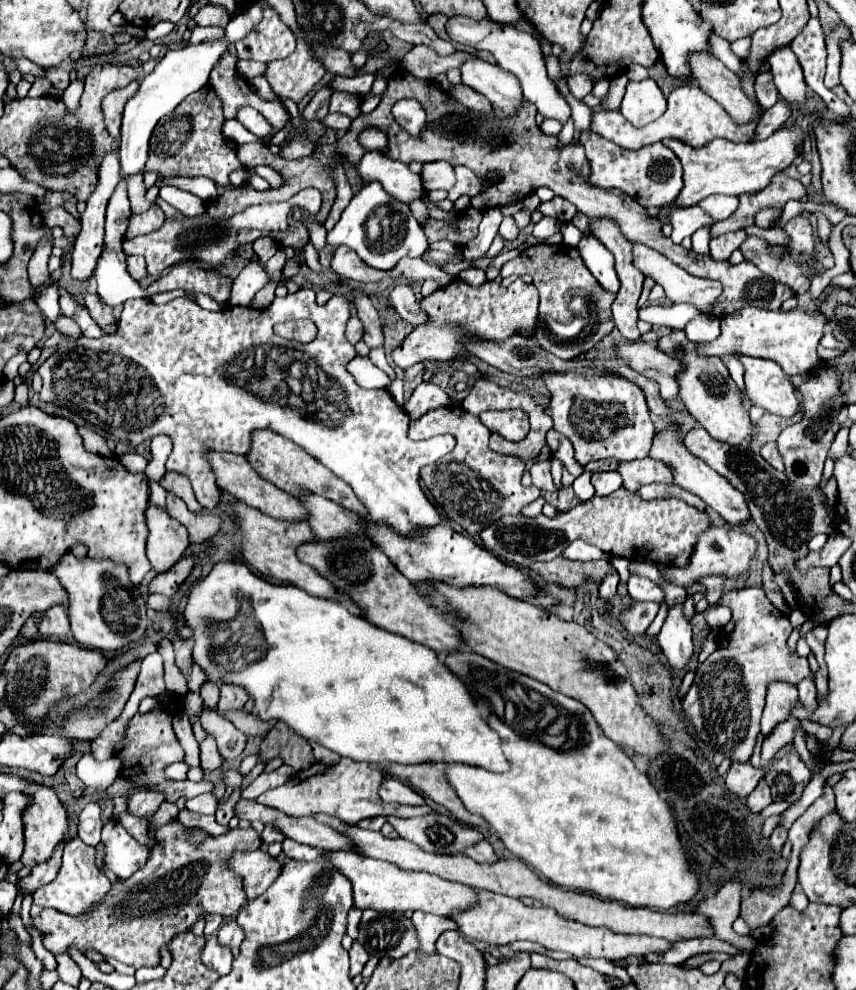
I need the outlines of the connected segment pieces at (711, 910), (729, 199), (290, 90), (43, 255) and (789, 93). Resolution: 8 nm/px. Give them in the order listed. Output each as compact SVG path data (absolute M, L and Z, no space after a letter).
M732 876L728 882L724 882L724 886L718 890L718 894L712 900L698 902L694 912L708 920L716 938L730 942L734 948L744 948L750 952L756 946L754 938L738 936L732 930L732 922L740 914L740 878L738 876Z
M708 196L698 206L704 212L708 212L714 220L724 220L724 218L728 218L736 210L738 198L736 196Z
M298 42L296 50L284 58L268 64L266 80L274 88L274 92L282 98L290 98L292 102L300 102L324 76L322 64L312 60L312 52L304 42Z
M44 240L44 242L36 248L36 252L34 252L34 256L32 256L30 264L28 264L30 284L32 284L34 288L40 288L40 286L50 278L50 276L48 276L48 258L50 258L50 254L52 254L52 244Z
M778 48L768 58L768 64L780 96L794 110L800 110L800 106L806 104L806 82L794 52L790 48Z

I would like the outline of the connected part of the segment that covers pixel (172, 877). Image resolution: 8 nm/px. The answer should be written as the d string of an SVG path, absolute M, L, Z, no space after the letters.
M172 820L170 824L156 830L156 840L160 842L156 850L152 850L148 862L144 868L140 868L136 874L132 874L128 880L118 880L112 884L106 900L96 904L92 912L84 912L80 916L68 916L64 912L56 912L50 908L44 908L38 916L30 916L32 928L36 928L42 936L42 944L52 954L68 954L70 948L84 950L96 950L106 958L114 958L118 962L130 964L134 968L140 966L158 966L160 964L160 948L168 946L174 936L180 932L192 930L192 926L200 918L208 918L214 914L220 914L224 918L230 918L232 914L238 914L242 904L246 902L242 880L234 872L230 872L224 866L224 860L230 858L236 850L258 850L262 840L254 830L230 830L224 836L208 836L204 844L192 846L184 838L184 826L178 820Z

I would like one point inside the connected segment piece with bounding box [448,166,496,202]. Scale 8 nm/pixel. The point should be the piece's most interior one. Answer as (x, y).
(467, 182)

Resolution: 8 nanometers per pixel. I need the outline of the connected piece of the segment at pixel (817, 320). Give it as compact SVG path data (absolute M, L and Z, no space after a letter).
M744 306L742 310L734 312L732 316L724 316L722 318L722 334L718 336L718 340L710 342L710 344L702 344L700 346L700 354L706 356L728 356L728 354L744 354L744 356L756 356L756 358L768 358L780 364L782 372L788 376L798 376L798 374L812 374L814 368L820 366L820 358L818 358L818 344L820 338L824 336L824 326L826 326L828 318L820 312L820 310L768 310L768 308L756 308L756 306Z

